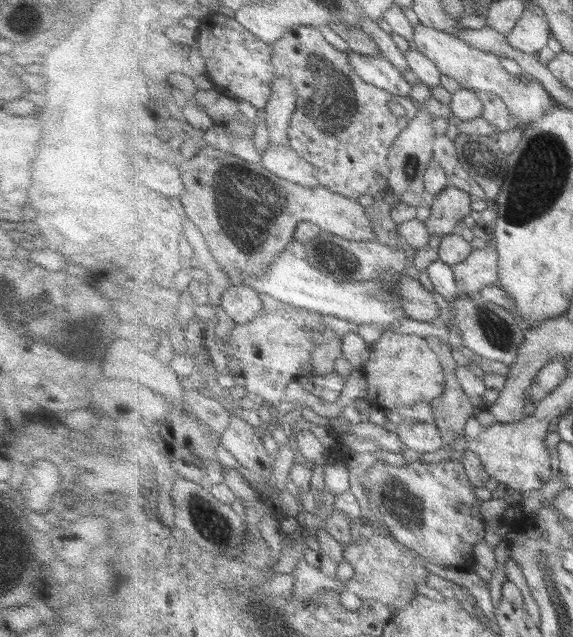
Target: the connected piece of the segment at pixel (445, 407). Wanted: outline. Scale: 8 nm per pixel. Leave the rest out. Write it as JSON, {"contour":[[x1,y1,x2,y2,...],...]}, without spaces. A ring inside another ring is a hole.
{"contour":[[437,336,425,338,429,348,434,350,441,361,446,376,446,387,441,396,431,401,432,420,439,427,444,440,444,448,450,448,466,436,467,421,475,416,478,408,472,404,470,396,459,385,457,362,451,356,452,346]]}

